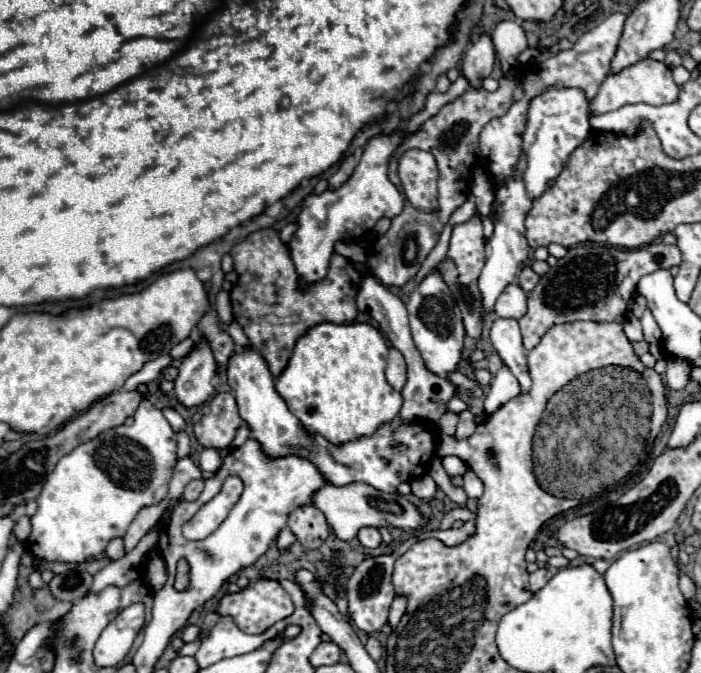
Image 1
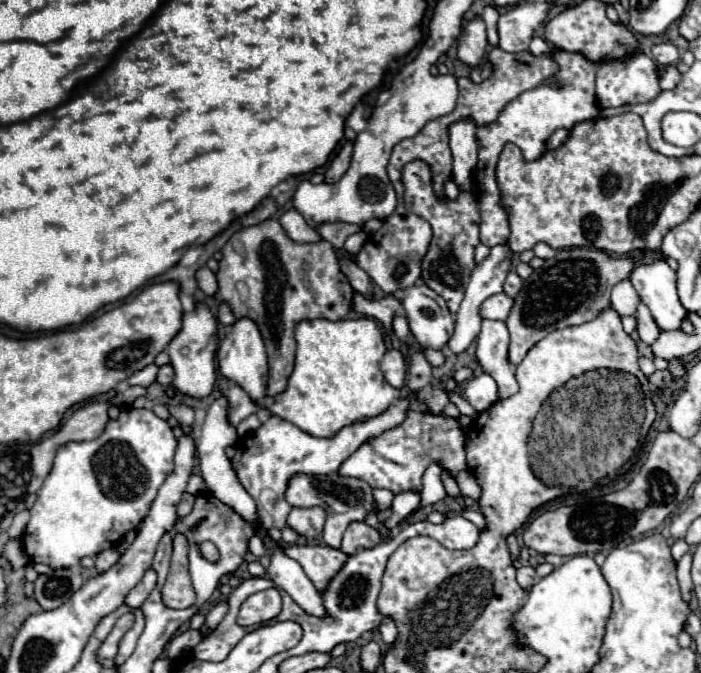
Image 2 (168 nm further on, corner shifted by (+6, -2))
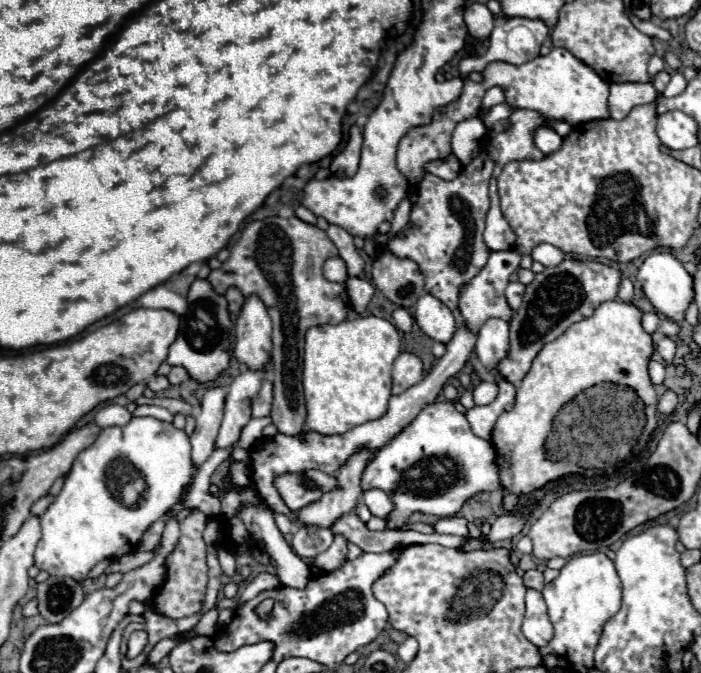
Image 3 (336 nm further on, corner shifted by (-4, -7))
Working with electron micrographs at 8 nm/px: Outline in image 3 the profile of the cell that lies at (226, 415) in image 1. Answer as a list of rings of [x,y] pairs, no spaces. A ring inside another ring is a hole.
[[[264,380],[262,390],[258,392],[256,400],[252,402],[252,416],[254,418],[270,416],[270,408],[272,408],[272,382]]]

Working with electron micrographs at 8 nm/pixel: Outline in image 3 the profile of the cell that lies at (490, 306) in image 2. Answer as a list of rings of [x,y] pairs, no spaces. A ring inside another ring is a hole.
[[[508,250],[508,252],[490,252],[490,258],[486,262],[486,266],[468,282],[464,284],[464,288],[460,290],[460,316],[464,326],[470,332],[478,332],[480,326],[488,320],[488,318],[502,318],[502,320],[510,320],[512,318],[512,310],[506,302],[504,290],[510,282],[512,272],[516,272],[516,266],[520,266],[520,254],[516,250]]]

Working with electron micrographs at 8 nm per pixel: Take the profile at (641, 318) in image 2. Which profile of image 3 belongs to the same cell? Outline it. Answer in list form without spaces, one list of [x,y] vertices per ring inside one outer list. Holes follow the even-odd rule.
[[[664,318],[662,324],[660,324],[660,328],[658,328],[658,332],[666,334],[666,336],[670,336],[670,338],[678,338],[678,334],[680,334],[680,324],[676,324],[674,320]]]

